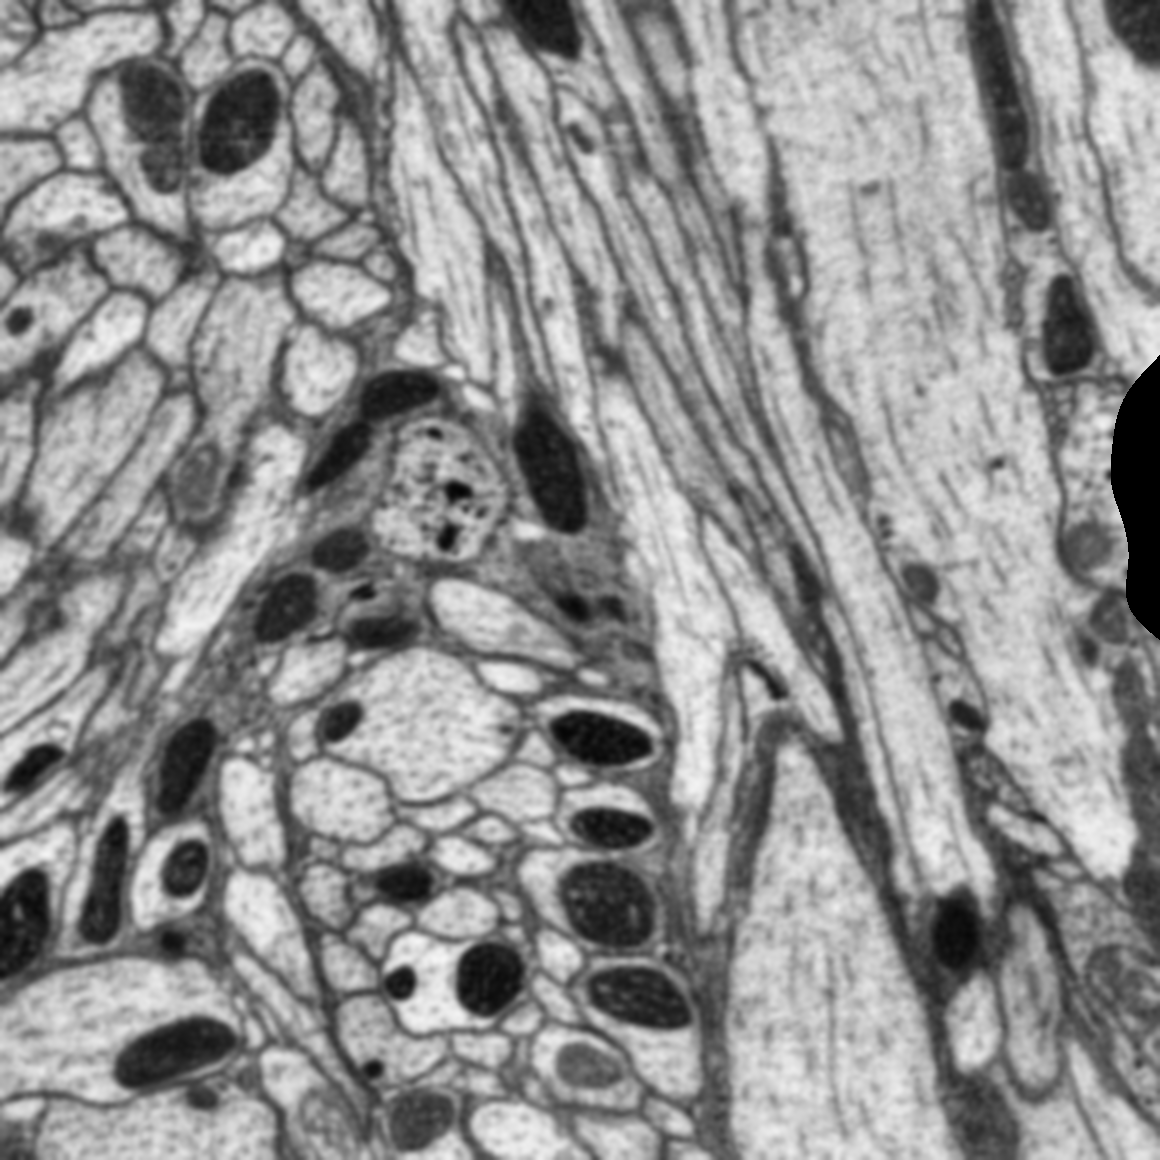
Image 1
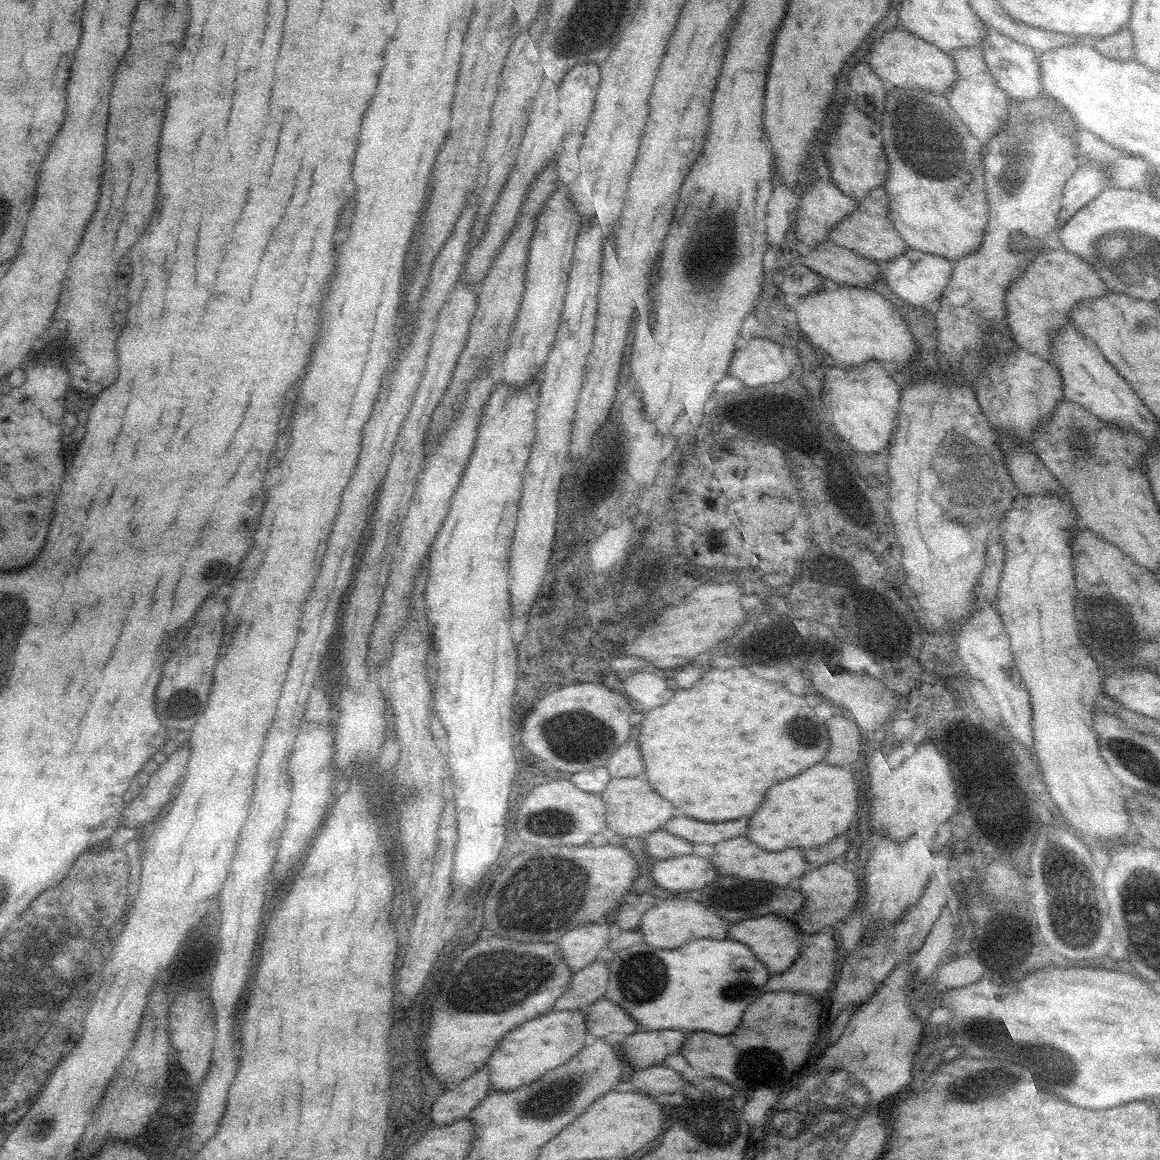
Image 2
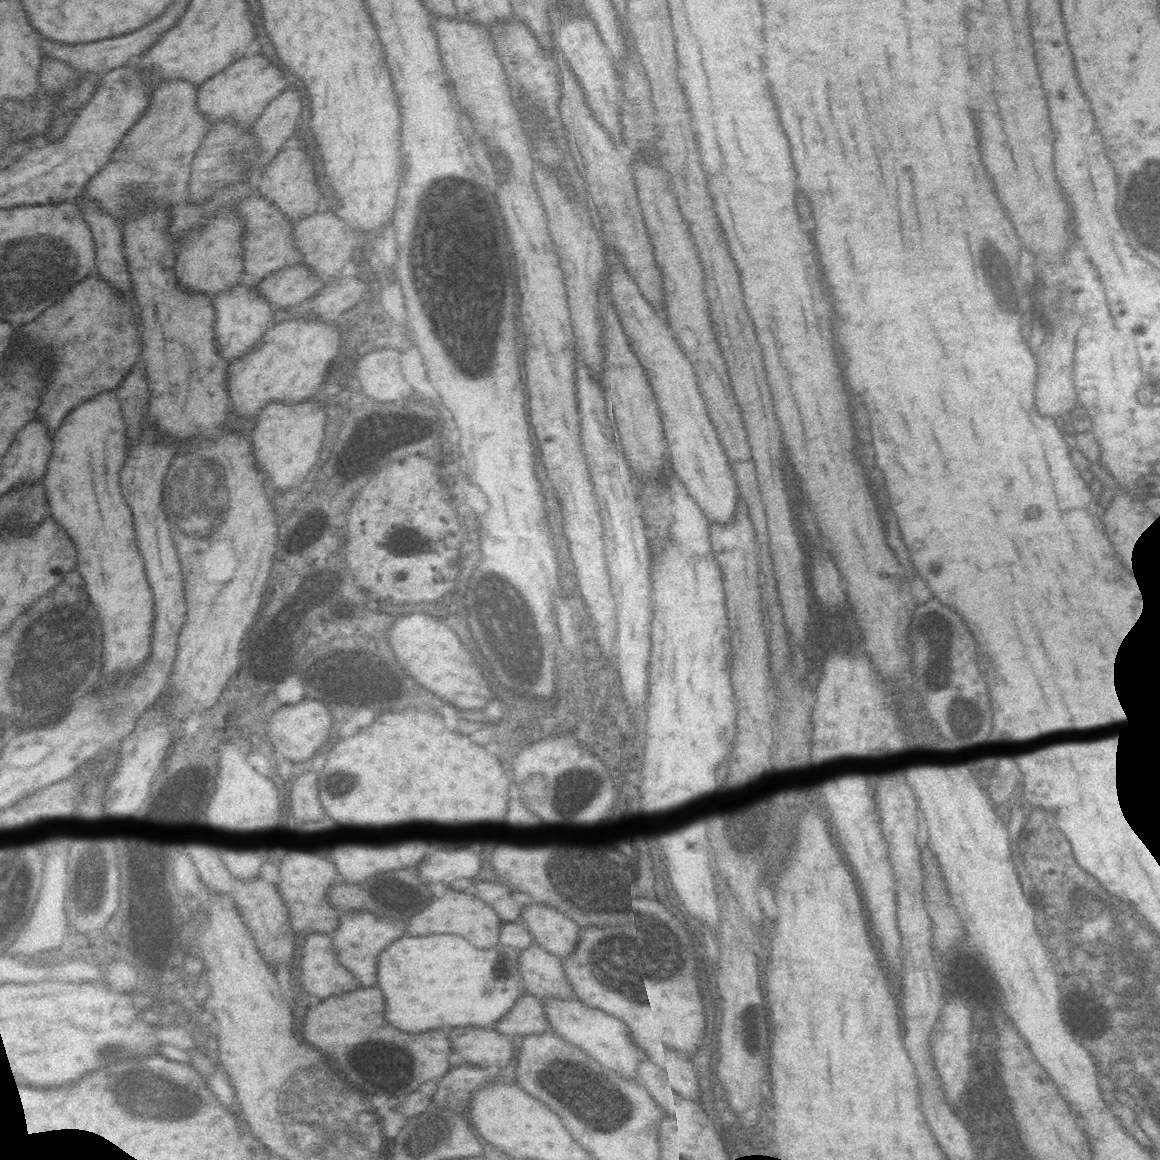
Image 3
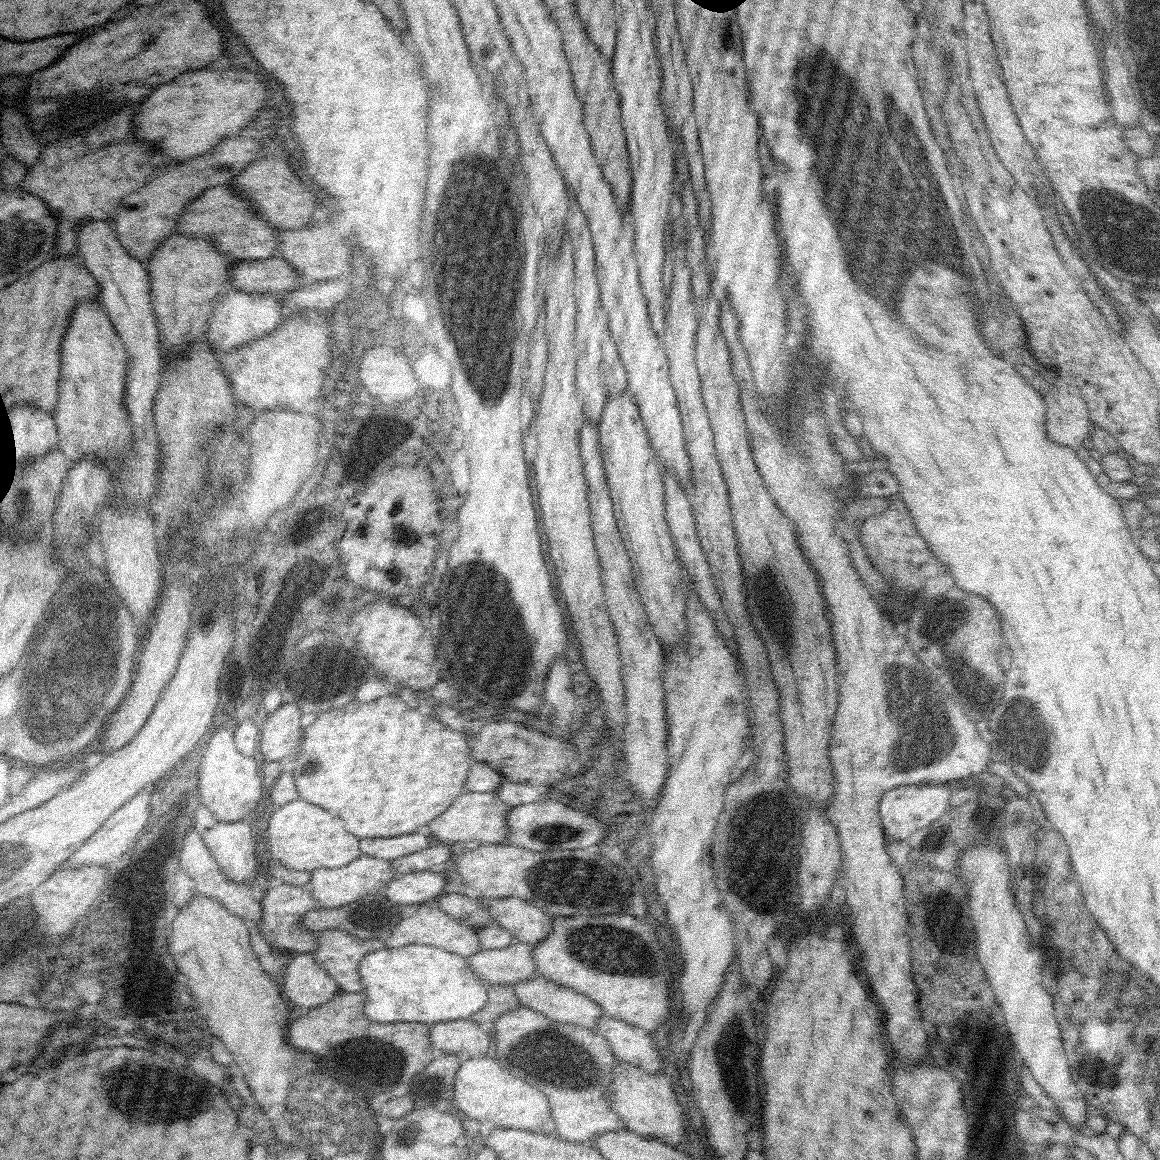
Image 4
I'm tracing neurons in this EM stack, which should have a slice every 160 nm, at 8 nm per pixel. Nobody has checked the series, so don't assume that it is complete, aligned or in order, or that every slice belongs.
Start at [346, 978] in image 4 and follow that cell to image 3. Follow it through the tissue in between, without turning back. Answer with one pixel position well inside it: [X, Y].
[359, 938]

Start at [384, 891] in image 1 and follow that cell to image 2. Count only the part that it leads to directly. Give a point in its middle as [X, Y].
[734, 900]

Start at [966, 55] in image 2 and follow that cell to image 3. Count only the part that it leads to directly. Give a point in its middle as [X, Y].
[152, 167]

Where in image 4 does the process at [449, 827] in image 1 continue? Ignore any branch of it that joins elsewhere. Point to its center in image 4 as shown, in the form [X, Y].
[388, 849]

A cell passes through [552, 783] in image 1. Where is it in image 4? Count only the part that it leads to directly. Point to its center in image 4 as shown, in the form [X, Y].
[475, 817]

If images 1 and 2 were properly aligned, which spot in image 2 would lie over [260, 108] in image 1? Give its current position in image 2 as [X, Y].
[900, 119]

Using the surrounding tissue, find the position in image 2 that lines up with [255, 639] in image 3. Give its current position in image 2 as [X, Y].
[913, 621]

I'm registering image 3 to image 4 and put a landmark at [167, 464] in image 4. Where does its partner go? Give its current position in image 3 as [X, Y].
[149, 517]

